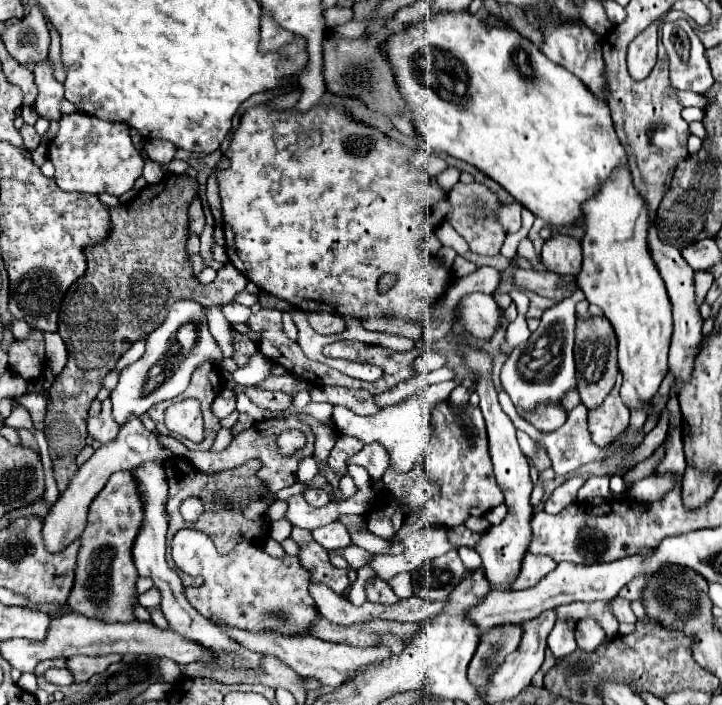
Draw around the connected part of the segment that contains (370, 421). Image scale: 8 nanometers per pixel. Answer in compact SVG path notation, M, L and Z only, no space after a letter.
M409 398L409 400L403 400L395 406L387 406L385 410L381 410L379 414L375 416L361 416L361 414L355 414L353 410L349 410L347 406L343 404L335 404L333 406L333 420L335 420L335 426L341 434L347 434L347 436L355 436L359 440L363 440L365 444L369 442L381 442L389 456L391 456L391 466L395 466L399 472L407 472L411 470L413 462L421 456L421 452L425 450L427 442L429 442L429 428L427 428L427 422L425 422L425 416L427 416L427 410L423 410L417 402L417 398Z

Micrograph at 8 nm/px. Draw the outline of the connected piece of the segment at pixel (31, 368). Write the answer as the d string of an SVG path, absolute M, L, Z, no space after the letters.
M37 330L25 340L17 340L9 348L9 366L25 380L37 380L45 368L43 332Z

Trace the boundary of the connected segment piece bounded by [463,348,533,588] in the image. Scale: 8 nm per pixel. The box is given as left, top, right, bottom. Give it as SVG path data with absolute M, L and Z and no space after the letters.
M463 348L465 358L467 358L467 366L469 370L475 374L475 382L477 382L477 394L481 398L479 408L485 416L487 422L487 434L489 434L489 454L495 466L495 478L497 484L501 488L507 488L507 504L509 504L509 516L505 516L505 520L497 526L489 526L479 542L475 544L477 554L483 558L483 568L485 568L485 576L491 582L493 588L509 588L511 582L515 582L519 568L521 568L521 560L527 552L527 544L531 540L531 504L529 504L529 496L531 496L531 476L529 476L529 460L525 458L525 454L521 452L519 444L517 444L517 436L515 436L515 426L511 422L511 418L501 410L499 400L497 400L497 392L489 380L491 374L491 360L483 350L471 350L471 348Z

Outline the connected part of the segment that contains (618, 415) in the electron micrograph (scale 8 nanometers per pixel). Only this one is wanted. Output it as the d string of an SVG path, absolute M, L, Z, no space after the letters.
M619 374L605 404L589 412L589 430L597 446L607 446L629 426L629 408L623 406L619 393L622 381Z

